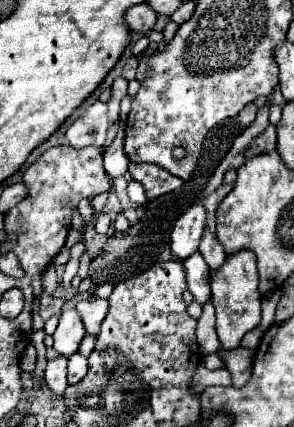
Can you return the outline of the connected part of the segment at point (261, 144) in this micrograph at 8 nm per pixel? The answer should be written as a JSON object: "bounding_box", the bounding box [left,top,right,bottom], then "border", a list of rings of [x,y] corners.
{"bounding_box":[245,126,277,158],"border":[[[267,126],[267,130],[263,134],[259,134],[247,148],[245,158],[253,158],[257,154],[265,154],[265,152],[273,152],[277,148],[277,132],[275,126]]]}

